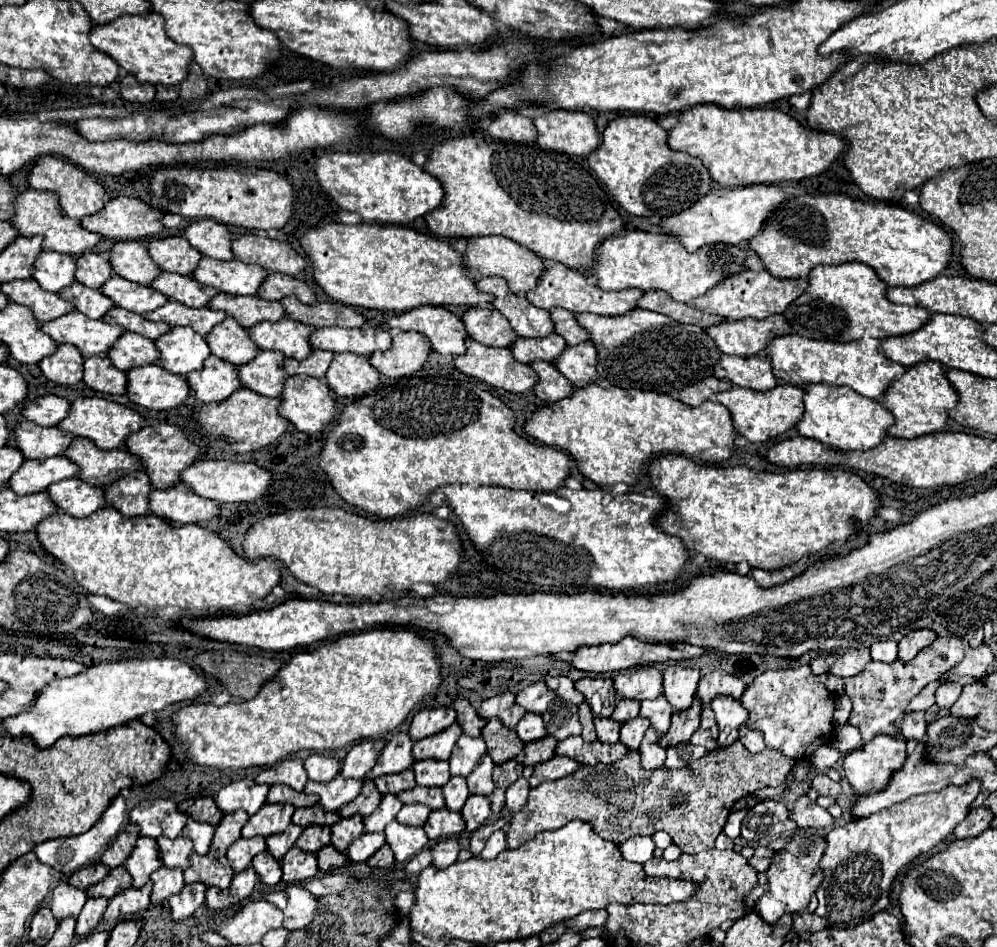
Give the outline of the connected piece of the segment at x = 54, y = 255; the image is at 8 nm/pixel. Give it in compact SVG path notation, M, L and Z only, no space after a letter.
M45 250L39 254L35 262L33 278L41 284L43 290L59 292L61 288L67 288L69 284L75 282L75 270L77 264L73 256Z

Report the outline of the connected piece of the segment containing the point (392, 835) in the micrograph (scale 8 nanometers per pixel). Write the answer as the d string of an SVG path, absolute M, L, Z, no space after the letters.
M399 822L389 824L385 828L385 836L387 836L387 844L391 846L391 850L395 854L395 860L401 864L429 846L429 838L425 836L423 828L411 828L411 826L403 826Z

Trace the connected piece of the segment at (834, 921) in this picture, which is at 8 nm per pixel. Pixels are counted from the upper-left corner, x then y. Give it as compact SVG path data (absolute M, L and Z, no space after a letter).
M977 780L967 782L965 786L947 786L945 790L939 790L939 792L929 792L929 794L921 794L921 796L911 796L911 798L903 800L901 804L893 804L893 806L881 810L881 812L875 812L875 814L871 814L871 816L867 816L867 818L857 820L855 824L845 824L845 826L837 826L837 828L829 830L829 832L827 832L827 848L825 848L825 854L823 854L823 858L821 858L821 872L823 872L825 876L823 876L823 882L821 882L819 890L817 890L819 906L817 906L815 914L817 914L817 916L823 916L823 918L829 922L831 928L853 928L853 926L857 926L857 924L863 924L863 922L871 920L873 914L885 910L885 908L891 904L891 884L893 884L893 880L897 878L897 874L899 874L905 866L913 864L919 856L931 852L935 846L939 846L941 842L947 840L947 836L953 832L953 828L955 828L959 822L963 822L965 816L969 814L969 806L971 806L971 802L977 798L979 790L981 790L981 782L977 782Z

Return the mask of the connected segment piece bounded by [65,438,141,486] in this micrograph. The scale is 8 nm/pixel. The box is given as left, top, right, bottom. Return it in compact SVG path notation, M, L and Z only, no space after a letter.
M75 438L65 456L81 468L79 478L93 486L109 486L113 480L141 470L137 456L129 456L125 450L101 450L85 438Z

